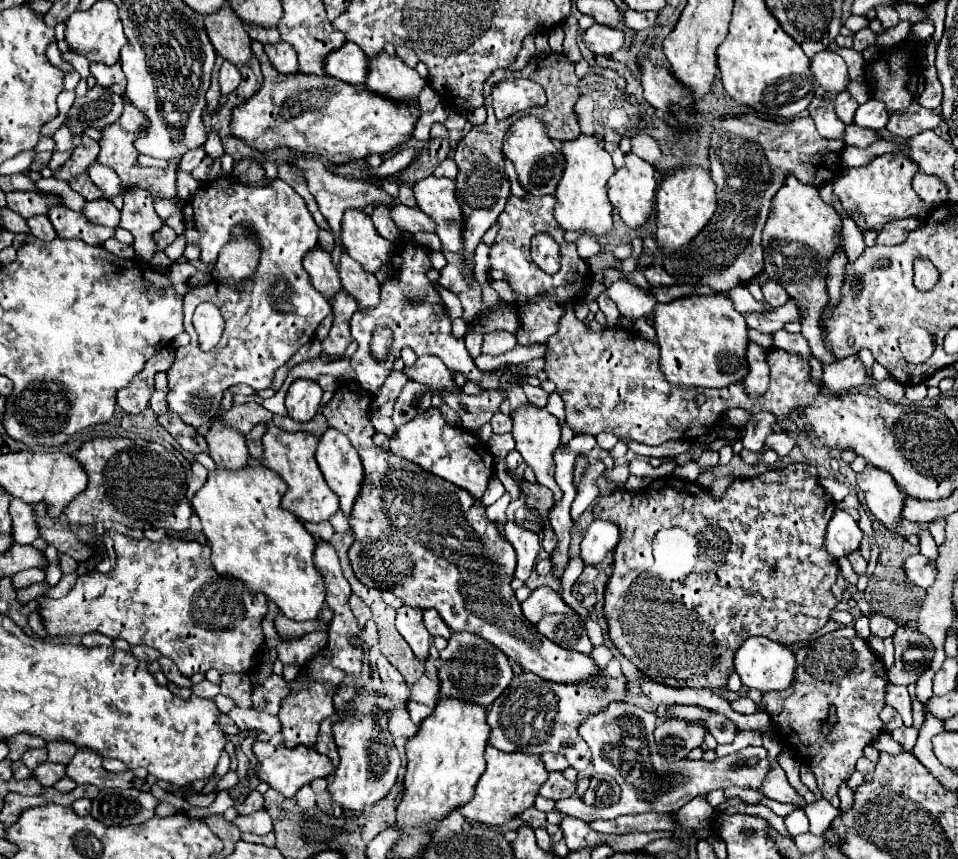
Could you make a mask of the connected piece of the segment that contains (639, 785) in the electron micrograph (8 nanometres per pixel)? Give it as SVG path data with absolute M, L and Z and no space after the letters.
M610 702L608 708L590 714L586 720L582 720L578 732L592 750L594 768L600 768L600 772L610 774L620 784L622 796L618 804L608 808L598 808L598 810L590 810L590 806L586 806L584 802L574 802L574 796L570 796L566 800L556 802L556 810L568 816L576 816L584 822L596 818L614 820L622 814L640 814L640 812L676 812L694 796L712 792L716 788L742 786L742 788L758 790L768 770L772 770L764 746L760 748L748 746L740 752L718 758L712 764L704 760L684 760L678 762L676 766L668 766L662 758L654 758L658 756L654 748L654 734L652 734L656 724L658 724L656 714L626 702Z

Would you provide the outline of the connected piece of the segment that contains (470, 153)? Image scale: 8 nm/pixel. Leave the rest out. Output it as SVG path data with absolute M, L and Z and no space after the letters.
M490 78L484 82L484 108L488 112L488 118L484 124L474 126L470 130L470 134L466 134L456 152L454 152L454 160L458 164L458 178L456 178L456 196L460 198L460 206L464 210L464 216L468 218L468 266L470 262L474 262L474 248L478 246L480 238L484 236L484 232L496 222L498 214L504 210L504 204L510 196L510 180L508 174L504 172L506 160L502 154L502 140L508 132L508 128L514 122L514 116L506 118L506 120L498 120L492 114L492 102L490 102Z

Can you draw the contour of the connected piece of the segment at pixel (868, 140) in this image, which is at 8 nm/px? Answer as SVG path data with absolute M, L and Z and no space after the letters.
M850 124L848 126L846 138L844 138L846 144L856 146L856 148L868 148L868 146L872 146L878 140L880 140L880 136L874 130L866 130L866 128L860 128L856 124Z

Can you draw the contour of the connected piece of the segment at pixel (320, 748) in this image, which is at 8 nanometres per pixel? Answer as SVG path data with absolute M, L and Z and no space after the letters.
M326 718L320 726L320 732L318 732L318 740L316 740L316 746L314 750L328 756L332 760L332 764L336 766L338 764L338 752L336 752L336 744L334 744L334 738L332 738L332 718Z

